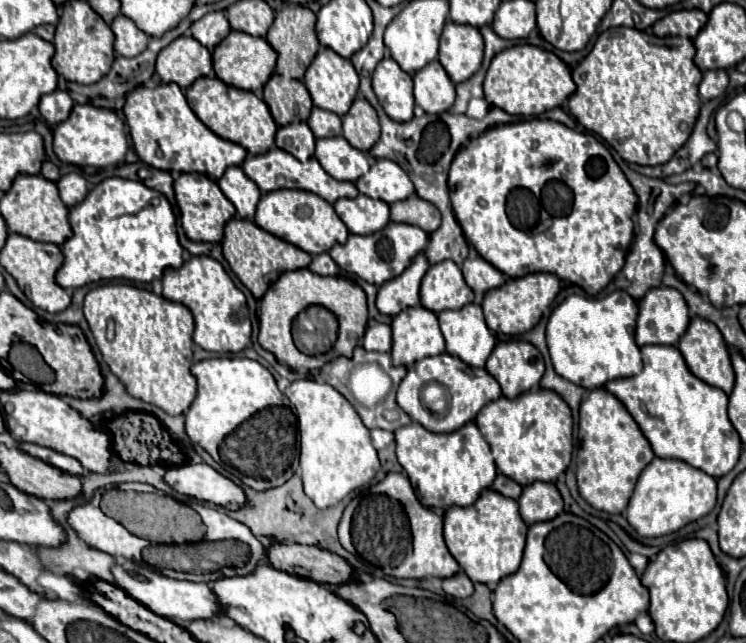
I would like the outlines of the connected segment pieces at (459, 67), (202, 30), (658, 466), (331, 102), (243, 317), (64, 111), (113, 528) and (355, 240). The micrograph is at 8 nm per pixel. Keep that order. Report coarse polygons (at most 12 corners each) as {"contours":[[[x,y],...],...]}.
{"contours":[[[448,21],[438,61],[452,83],[482,65],[478,29]],[[222,11],[206,13],[192,23],[192,37],[206,49],[230,33]],[[676,459],[642,471],[626,509],[642,537],[708,515],[716,479]],[[320,47],[304,75],[316,107],[342,117],[358,93],[348,59]],[[192,257],[162,277],[164,299],[196,321],[204,351],[250,341],[244,293],[224,267]],[[66,91],[40,99],[38,109],[48,125],[62,123],[74,101]],[[100,497],[68,513],[92,549],[142,561],[146,539],[126,533],[100,509]],[[388,223],[332,247],[342,271],[380,287],[424,251],[428,235]]]}

